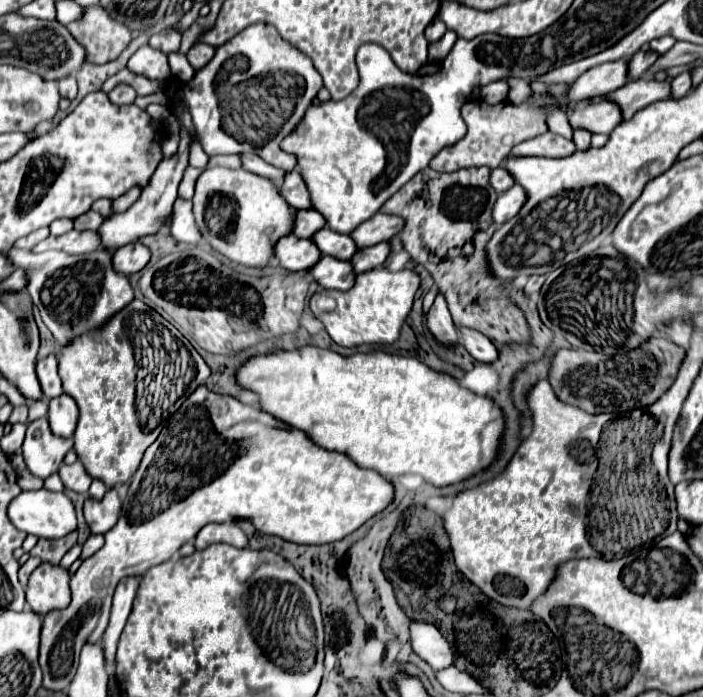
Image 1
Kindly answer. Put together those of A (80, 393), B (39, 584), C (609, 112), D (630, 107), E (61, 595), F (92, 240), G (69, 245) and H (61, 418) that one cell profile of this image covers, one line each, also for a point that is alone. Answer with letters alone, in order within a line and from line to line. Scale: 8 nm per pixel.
A
B E
C
D
F G
H

